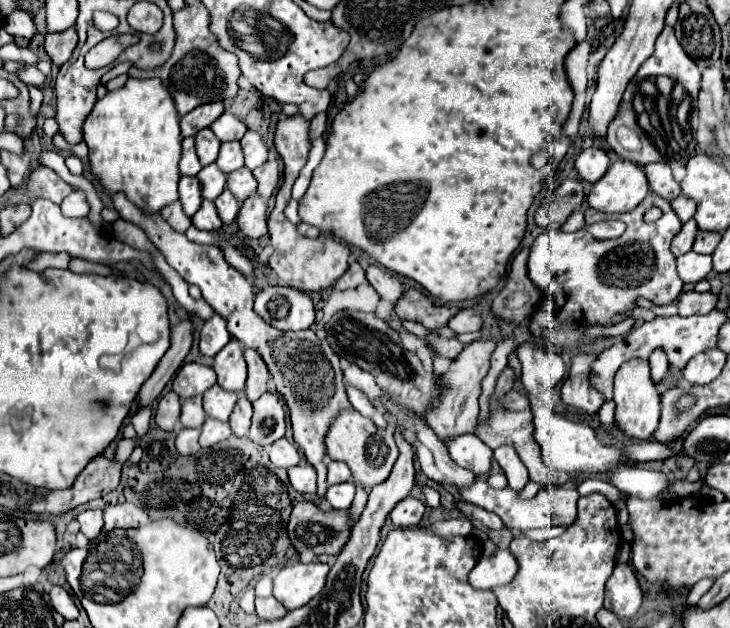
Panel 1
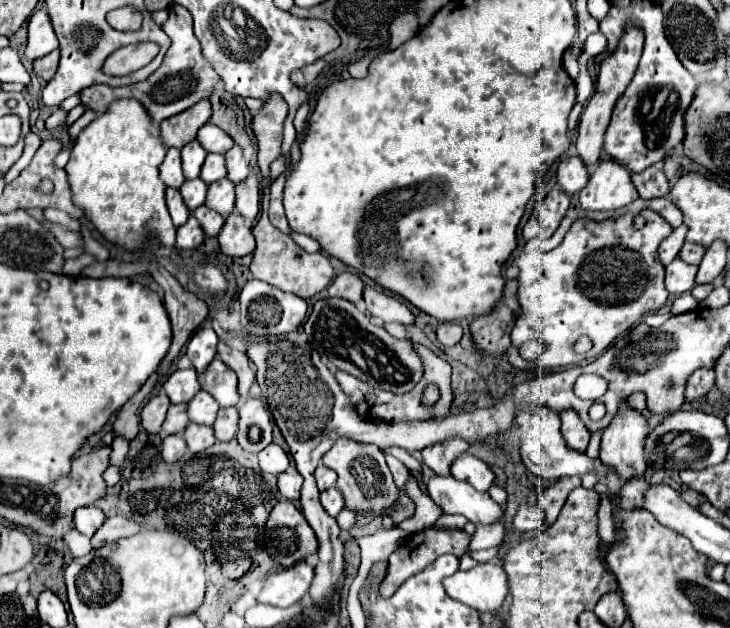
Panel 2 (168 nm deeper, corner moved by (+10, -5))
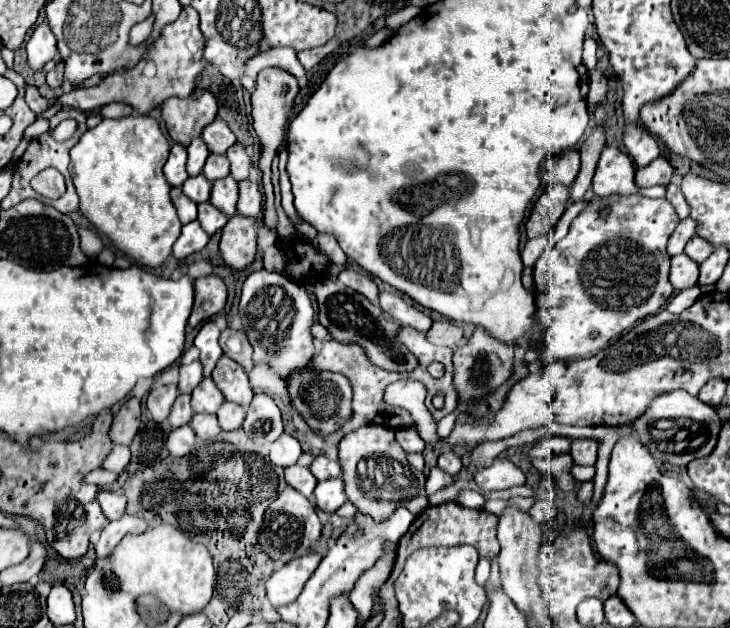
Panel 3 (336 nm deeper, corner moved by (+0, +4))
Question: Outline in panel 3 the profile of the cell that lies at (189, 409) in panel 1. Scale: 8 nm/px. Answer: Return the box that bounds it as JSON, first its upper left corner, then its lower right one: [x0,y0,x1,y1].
[168,395,194,427]

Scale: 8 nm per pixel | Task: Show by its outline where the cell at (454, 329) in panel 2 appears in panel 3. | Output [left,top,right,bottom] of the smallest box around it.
[428,321,462,347]

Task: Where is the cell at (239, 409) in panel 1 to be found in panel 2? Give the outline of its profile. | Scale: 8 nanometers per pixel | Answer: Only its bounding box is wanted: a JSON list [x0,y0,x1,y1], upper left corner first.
[214,408,238,442]

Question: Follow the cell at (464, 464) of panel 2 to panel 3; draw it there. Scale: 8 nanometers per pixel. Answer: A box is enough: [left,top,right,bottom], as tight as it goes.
[474,459,526,491]

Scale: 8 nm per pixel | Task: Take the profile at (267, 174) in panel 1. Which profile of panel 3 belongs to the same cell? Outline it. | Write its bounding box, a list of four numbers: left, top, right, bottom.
[236,181,262,217]

